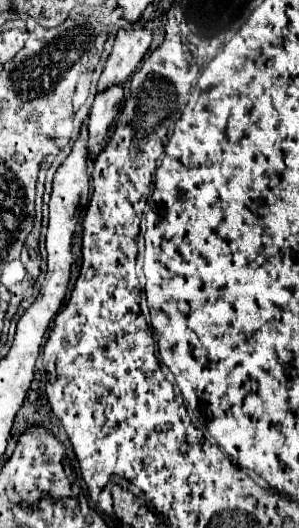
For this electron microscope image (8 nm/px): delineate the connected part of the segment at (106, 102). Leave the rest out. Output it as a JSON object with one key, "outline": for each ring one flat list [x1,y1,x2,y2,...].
{"outline":[[112,85,110,89,96,95,94,105,90,109,88,129,90,129,90,147,96,143,102,143,108,135,110,125,114,123,120,107,124,101,124,87]]}

